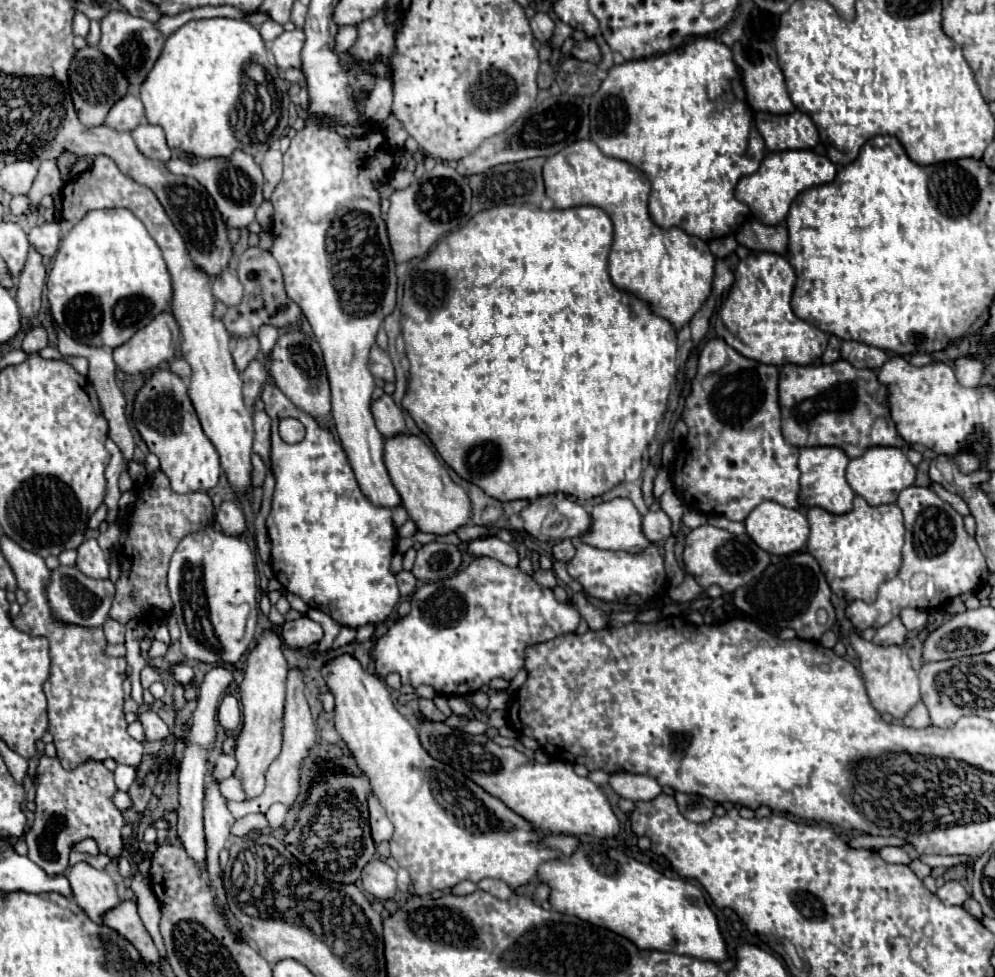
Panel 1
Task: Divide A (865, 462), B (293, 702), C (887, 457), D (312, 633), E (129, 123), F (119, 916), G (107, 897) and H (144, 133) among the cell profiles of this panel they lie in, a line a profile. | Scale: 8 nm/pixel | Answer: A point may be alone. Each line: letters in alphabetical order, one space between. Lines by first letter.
A C
B
D
E
F
G
H

